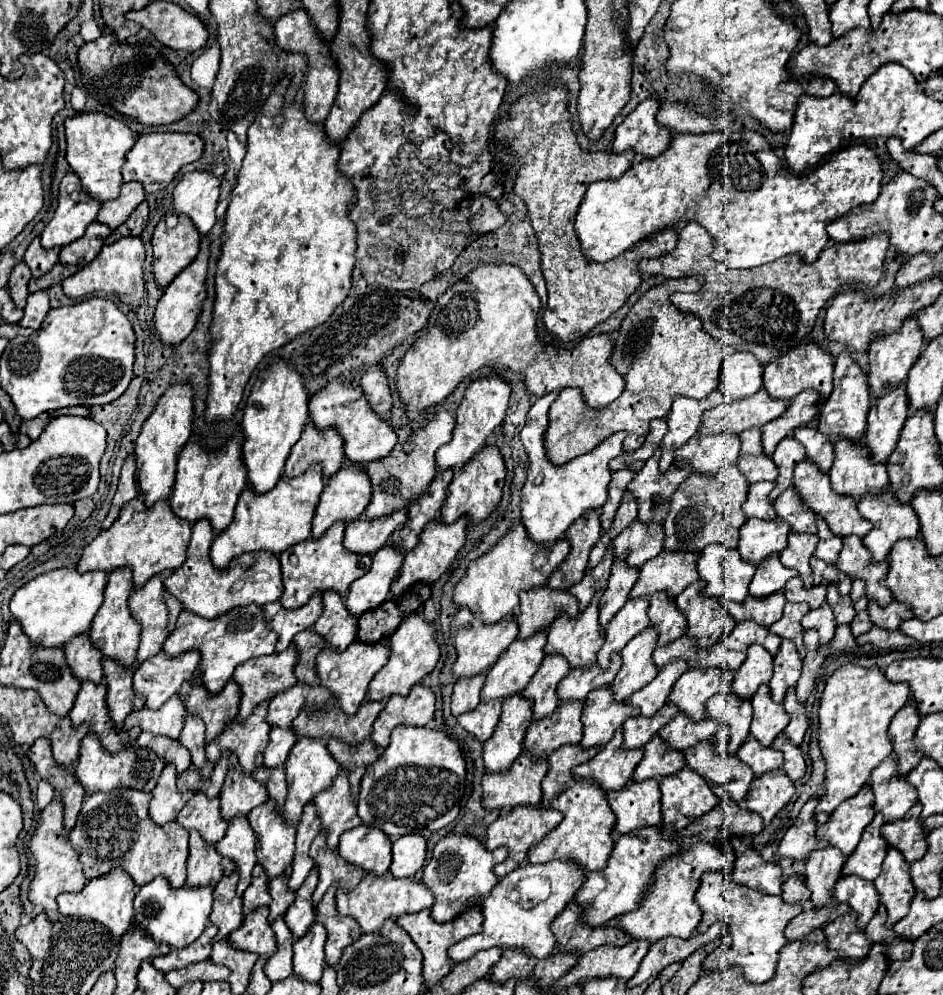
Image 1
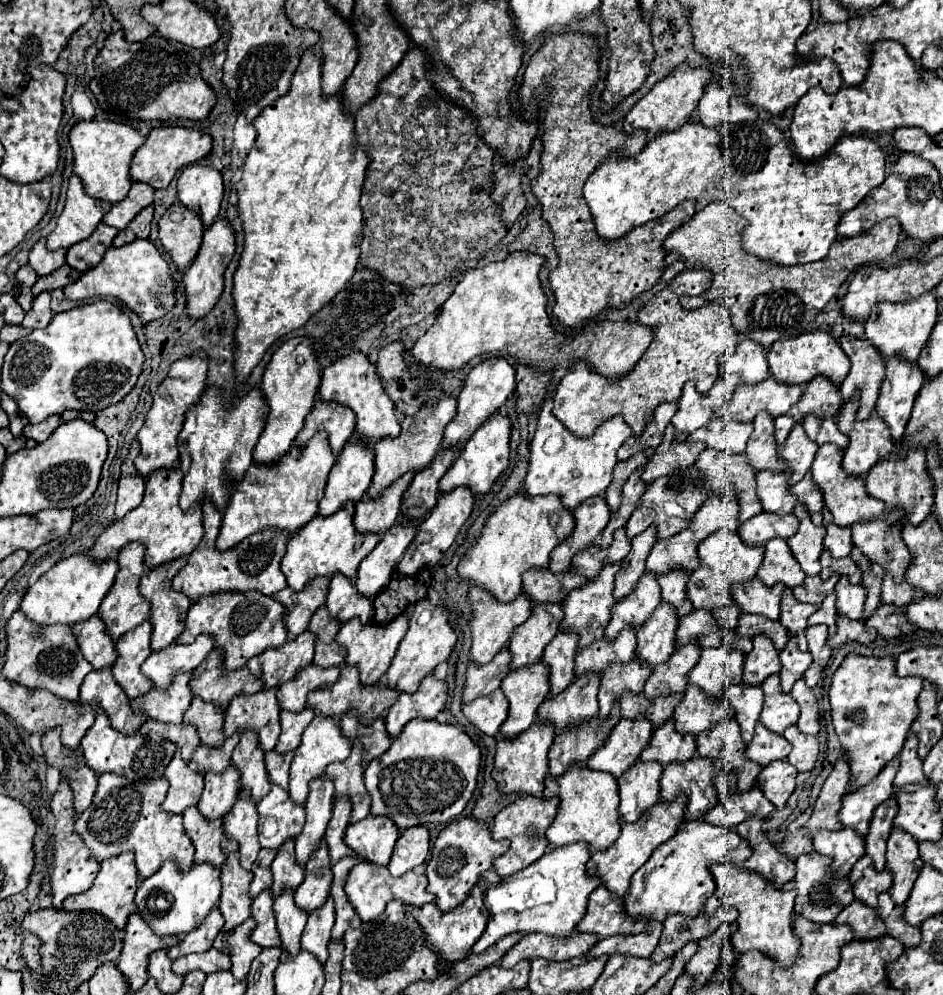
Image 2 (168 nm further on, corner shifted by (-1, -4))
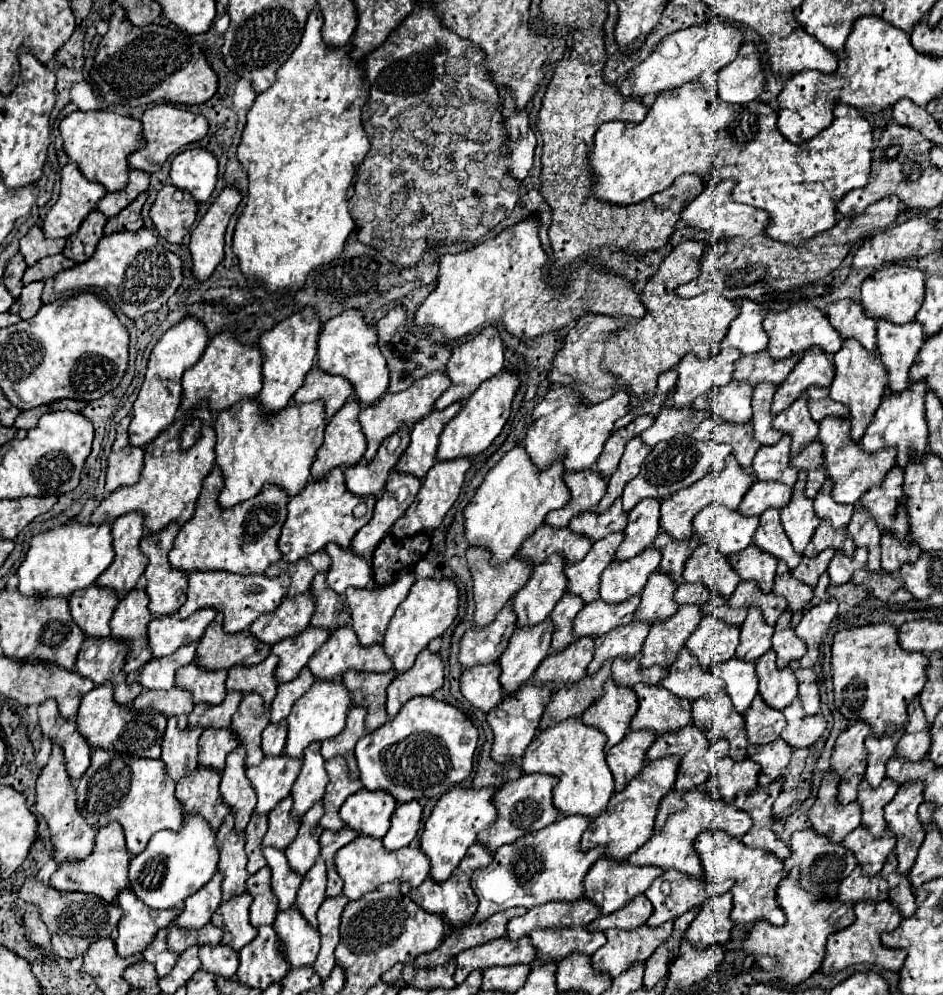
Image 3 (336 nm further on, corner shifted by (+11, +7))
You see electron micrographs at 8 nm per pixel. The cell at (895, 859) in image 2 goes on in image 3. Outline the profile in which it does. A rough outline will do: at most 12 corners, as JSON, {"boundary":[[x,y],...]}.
{"boundary":[[923,783],[899,787],[885,807],[897,835],[899,873],[907,873],[925,839],[917,817]]}

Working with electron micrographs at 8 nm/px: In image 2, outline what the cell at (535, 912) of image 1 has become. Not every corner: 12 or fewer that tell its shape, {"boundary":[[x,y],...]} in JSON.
{"boundary":[[587,844],[553,848],[485,894],[481,954],[503,936],[571,936],[589,894]]}

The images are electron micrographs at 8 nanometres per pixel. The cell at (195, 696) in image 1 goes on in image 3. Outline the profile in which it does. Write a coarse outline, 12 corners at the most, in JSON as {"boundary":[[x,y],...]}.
{"boundary":[[217,613],[199,643],[207,669],[257,665],[271,645],[225,633]]}

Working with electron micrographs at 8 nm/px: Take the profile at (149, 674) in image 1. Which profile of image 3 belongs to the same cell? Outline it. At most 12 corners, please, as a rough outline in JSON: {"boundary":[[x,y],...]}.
{"boundary":[[207,607],[187,619],[177,613],[149,623],[153,657],[199,641],[217,611]]}

